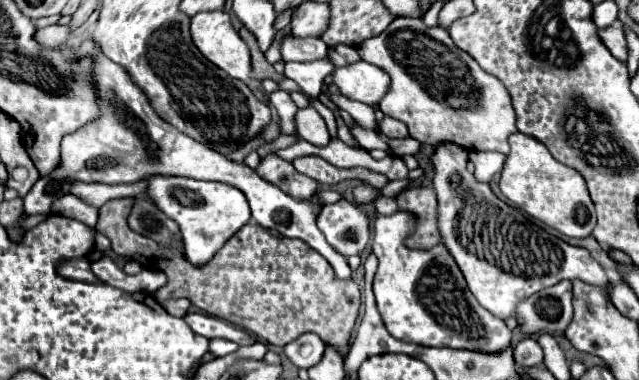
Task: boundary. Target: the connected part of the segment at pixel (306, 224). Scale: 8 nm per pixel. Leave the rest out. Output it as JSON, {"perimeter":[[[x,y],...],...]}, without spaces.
{"perimeter":[[[91,39],[83,41],[81,47],[77,49],[77,59],[81,57],[95,59],[93,77],[97,81],[97,89],[101,91],[103,115],[95,123],[89,123],[89,127],[81,127],[79,131],[63,139],[59,167],[51,175],[39,177],[35,187],[27,193],[27,199],[23,199],[29,215],[35,213],[49,215],[53,201],[59,199],[59,195],[71,191],[73,179],[83,183],[107,183],[107,185],[137,183],[147,175],[181,175],[203,181],[223,181],[245,193],[251,207],[251,215],[261,227],[277,229],[285,237],[297,237],[305,241],[331,263],[337,279],[351,279],[347,259],[339,255],[329,243],[325,243],[323,233],[315,225],[319,207],[315,207],[311,201],[291,199],[279,187],[261,179],[251,167],[235,163],[227,157],[217,157],[219,153],[213,151],[211,147],[205,147],[203,143],[191,139],[189,135],[175,131],[177,127],[165,121],[151,107],[149,97],[145,95],[145,91],[139,89],[139,85],[131,79],[131,75],[127,75],[127,69],[119,67],[103,53],[99,53]]]}

